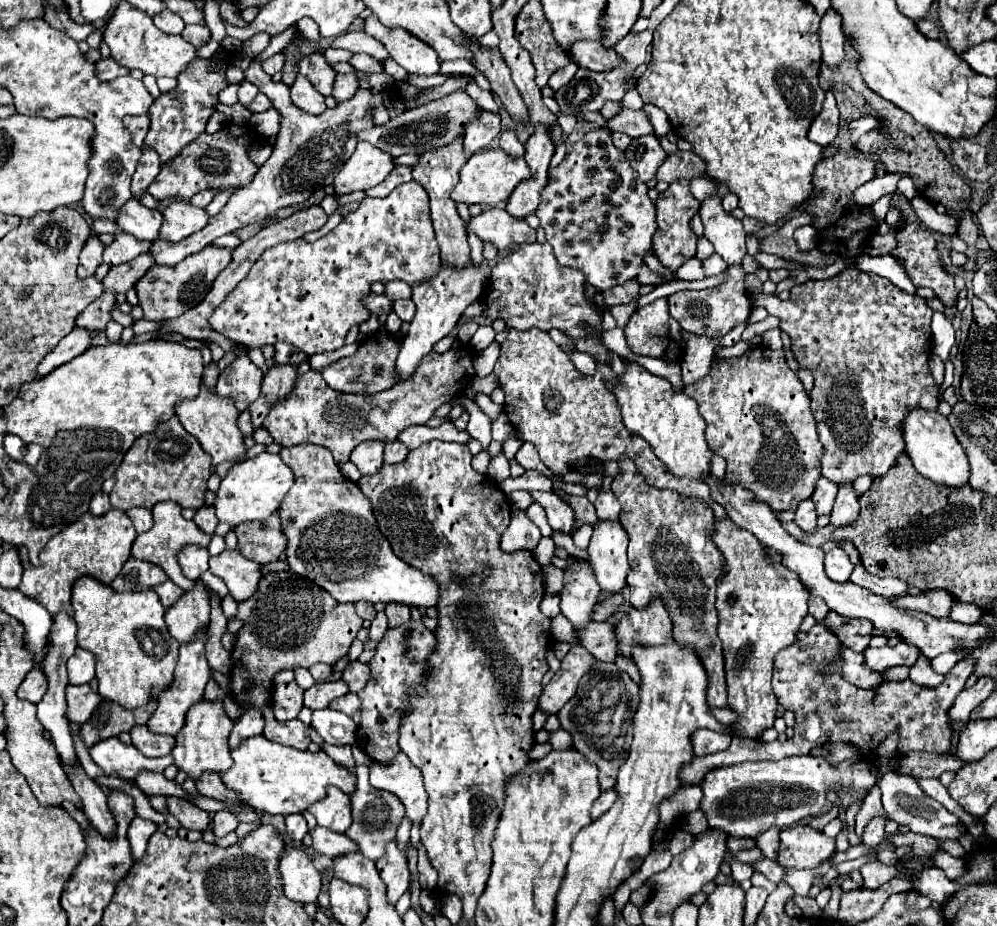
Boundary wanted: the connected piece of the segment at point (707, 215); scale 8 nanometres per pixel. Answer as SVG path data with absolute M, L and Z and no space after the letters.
M718 196L702 202L700 218L704 222L704 236L714 244L722 260L728 266L742 264L742 258L746 256L744 226L722 208L722 200Z

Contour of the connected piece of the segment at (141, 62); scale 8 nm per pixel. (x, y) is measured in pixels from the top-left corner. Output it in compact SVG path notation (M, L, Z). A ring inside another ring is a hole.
M120 2L114 16L108 20L104 28L104 42L110 46L112 58L120 66L128 70L138 68L144 74L150 74L154 78L162 78L162 76L178 78L178 74L182 74L186 66L194 58L198 58L196 54L198 50L192 44L188 44L182 36L170 36L170 34L160 32L144 10L138 10L128 2Z

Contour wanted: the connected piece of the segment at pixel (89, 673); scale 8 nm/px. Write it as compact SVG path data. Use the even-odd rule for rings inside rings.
M78 646L74 656L66 664L70 684L88 684L94 678L94 662L96 656L92 656L92 652Z

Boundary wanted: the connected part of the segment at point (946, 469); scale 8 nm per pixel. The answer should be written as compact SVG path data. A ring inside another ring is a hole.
M922 408L910 412L910 416L904 420L904 442L906 454L910 456L914 468L934 484L948 488L964 488L968 484L970 476L968 458L960 442L956 440L952 426L948 424L948 418L942 416L940 412L928 412Z

